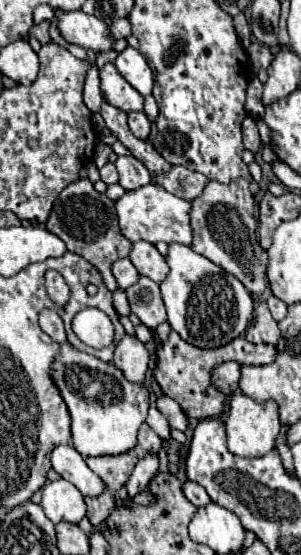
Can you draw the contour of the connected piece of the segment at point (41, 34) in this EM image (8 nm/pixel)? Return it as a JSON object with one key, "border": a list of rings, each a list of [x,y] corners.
{"border":[[[46,20],[38,25],[33,25],[24,39],[28,40],[29,37],[33,36],[37,38],[42,45],[50,43],[52,41],[49,35],[51,24],[52,22],[50,20]]]}

